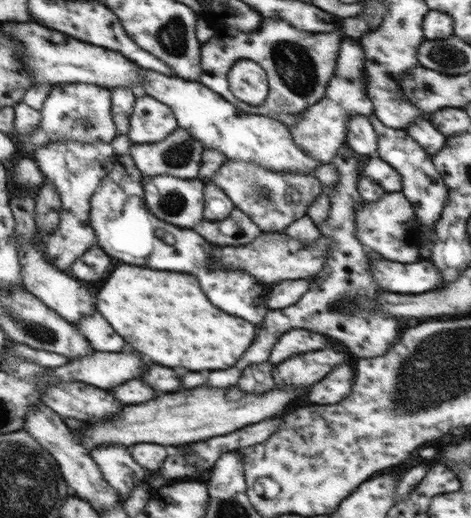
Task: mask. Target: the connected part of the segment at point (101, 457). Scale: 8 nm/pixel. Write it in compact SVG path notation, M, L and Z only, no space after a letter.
M101 446L90 451L108 483L128 499L130 492L145 482L149 473L140 467L124 447Z

